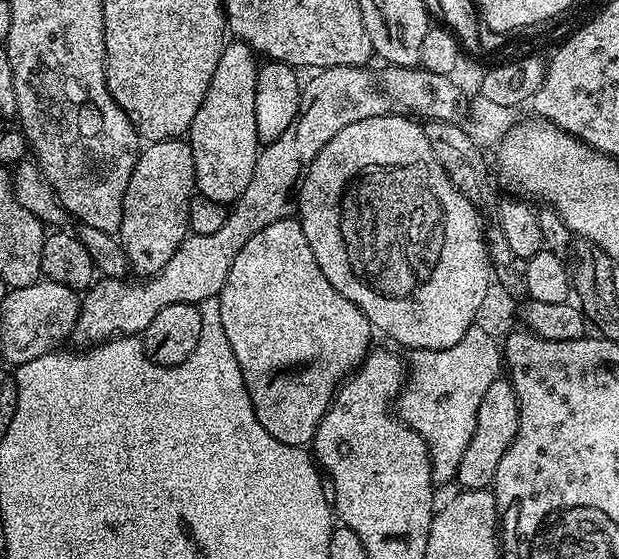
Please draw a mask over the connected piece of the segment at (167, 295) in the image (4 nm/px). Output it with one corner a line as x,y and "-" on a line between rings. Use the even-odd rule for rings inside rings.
354,65
353,67
329,67
328,69
320,69
314,75
306,78
305,84
301,89
299,99
299,110
293,119
293,123
289,123
289,127
285,127
282,135
277,135
277,139
266,142
259,150
259,158
253,167
253,179
249,179
249,187
245,187
245,191
239,196
237,204
228,212
225,223
221,223
221,227
217,227
217,231
213,231
213,235
197,235
191,233
181,243
181,247
177,247
177,251
173,251
173,259
169,259
169,263
161,272
148,276
146,279
113,279
112,277
100,276
98,280
92,284
91,288
82,294
79,302
80,311
77,315
76,325
73,332
73,340
75,339
79,347
90,347
92,345
100,345
103,341
110,341
113,337
139,337
149,327
149,323
153,323
153,319
160,311
165,311
165,307
169,307
173,303
189,303
190,305
198,305
200,301
209,299
210,297
218,297
219,292
225,287
225,279
229,275
229,267
233,267
233,259
237,259
237,251
241,251
241,247
245,247
245,243
249,243
249,239
253,239
253,235
257,235
257,231
265,231
265,227
269,227
269,223
277,223
281,219
292,216
297,209
296,193
297,186
300,184
301,178
305,172
305,167
313,163
313,159
321,151
321,147
325,147
325,143
329,143
329,139
333,139
333,135
337,135
337,131
341,131
341,127
349,127
349,123
361,123
361,119
369,119
370,117
385,117
391,115
410,115
415,119
426,119
428,121
449,121
454,122
459,113
459,89
451,82
452,78
448,75
437,75
433,71
422,67
414,69
400,69
398,67
384,68
384,73
378,77
371,70
371,67
362,65

